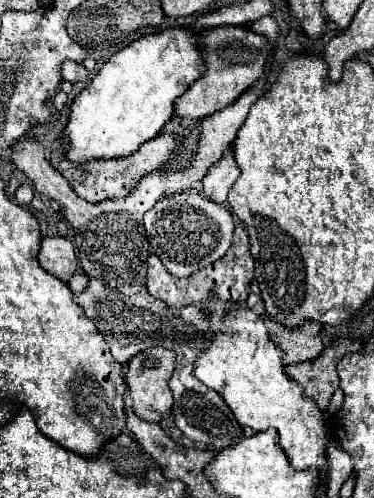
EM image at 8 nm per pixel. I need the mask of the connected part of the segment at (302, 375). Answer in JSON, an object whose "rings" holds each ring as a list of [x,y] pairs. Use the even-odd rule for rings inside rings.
{"rings":[[[334,341],[320,353],[320,357],[286,367],[288,377],[292,377],[292,379],[296,379],[296,383],[300,383],[304,397],[316,401],[316,405],[322,411],[328,407],[332,393],[338,389],[336,363],[342,355],[346,355],[346,351],[336,349],[336,341]]]}

